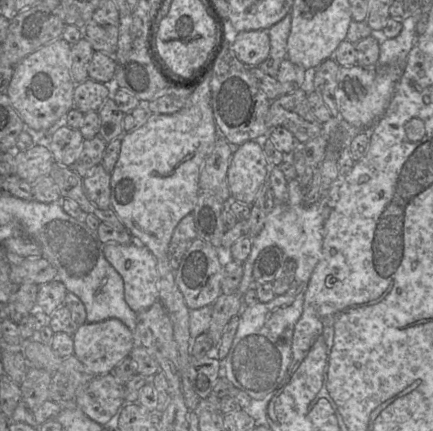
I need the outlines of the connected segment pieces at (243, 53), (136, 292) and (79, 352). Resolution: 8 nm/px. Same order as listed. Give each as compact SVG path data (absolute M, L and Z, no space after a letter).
M227 25L226 40L236 57L248 66L259 66L269 55L270 38L267 30L236 32Z
M107 243L103 253L120 274L125 301L135 313L159 302L157 261L149 249L133 243Z
M110 318L100 322L82 324L72 335L74 343L73 355L85 366L92 375L110 373L137 345L137 333L132 331L119 319Z

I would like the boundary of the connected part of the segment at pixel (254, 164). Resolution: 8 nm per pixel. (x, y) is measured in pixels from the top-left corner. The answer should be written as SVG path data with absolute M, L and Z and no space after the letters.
M247 141L237 146L228 169L231 198L252 205L270 171L271 167L257 141Z

